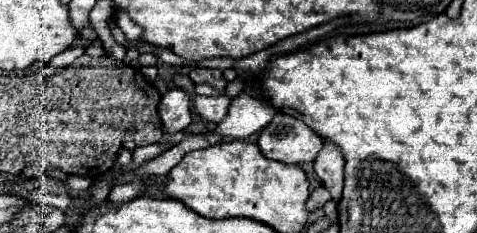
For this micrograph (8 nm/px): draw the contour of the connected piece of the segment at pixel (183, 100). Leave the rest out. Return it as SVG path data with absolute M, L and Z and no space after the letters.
M172 87L168 89L158 105L158 115L162 119L162 139L160 145L172 141L172 137L190 125L190 97L186 91Z

